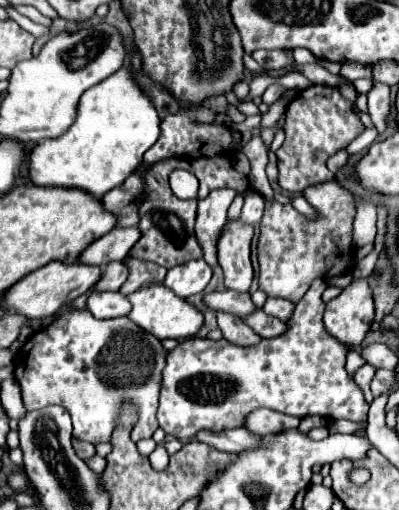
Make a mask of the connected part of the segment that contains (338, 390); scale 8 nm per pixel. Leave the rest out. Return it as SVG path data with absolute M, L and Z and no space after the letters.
M314 279L312 287L296 303L294 315L288 321L288 331L280 337L260 339L256 347L236 347L226 339L210 341L192 337L182 341L176 349L172 349L168 355L164 381L160 389L160 407L158 407L160 427L168 435L174 435L176 439L196 439L200 431L224 431L244 427L246 417L260 407L276 409L280 413L288 413L294 417L320 415L326 419L348 419L348 421L366 419L368 403L364 401L360 387L348 377L344 369L346 349L336 339L332 339L322 325L324 289L326 283L322 279Z

